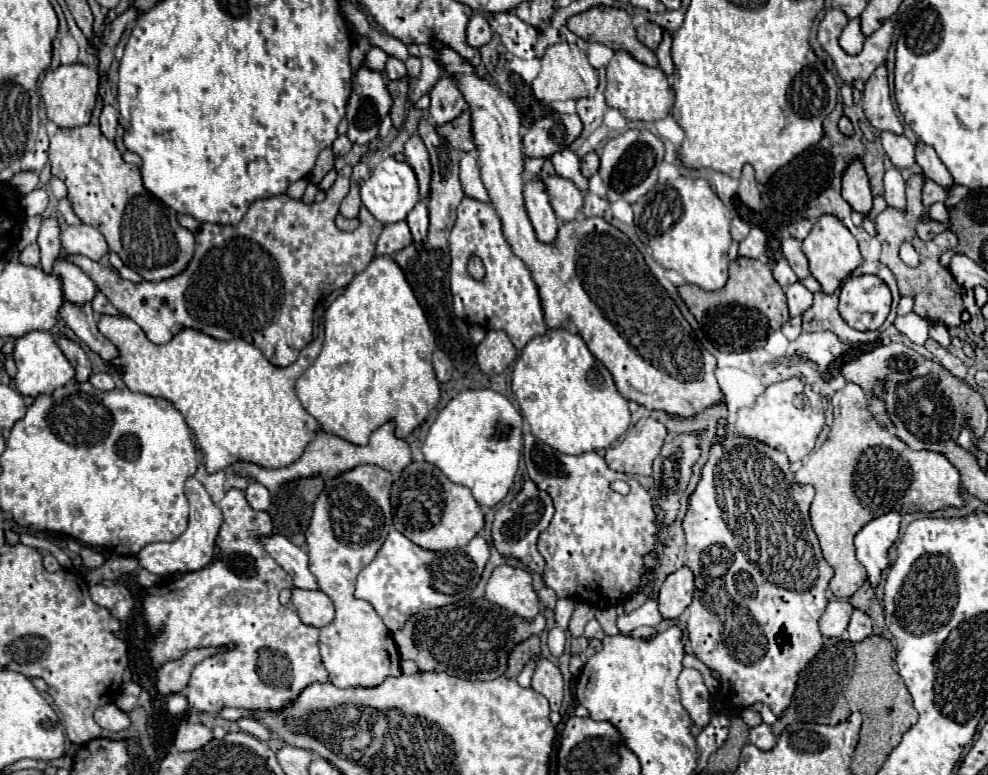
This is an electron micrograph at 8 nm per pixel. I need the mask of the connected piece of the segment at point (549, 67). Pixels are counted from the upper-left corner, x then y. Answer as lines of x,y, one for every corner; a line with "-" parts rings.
553,44
553,48
547,48
543,58
541,58
541,70
537,78
533,80
533,94
541,102
555,102
555,100
579,100
579,98
589,98
595,94
599,84
597,70
589,64
587,54
577,46
577,44

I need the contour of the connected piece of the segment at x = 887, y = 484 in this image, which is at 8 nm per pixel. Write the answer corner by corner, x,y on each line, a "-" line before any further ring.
847,384
843,390
833,396
833,412
835,422
831,426
829,438
825,444
815,450
809,460
799,468
795,480
799,484
811,484
815,488
815,498
811,502
811,524
819,538
825,560
833,566
835,576
829,582
831,592
837,598
851,598
865,582
865,568
855,558
853,538
855,534
873,518
889,512
913,514
913,512
935,512
943,508
963,508
965,500
961,496
961,478
959,470
941,454
929,450
911,450
905,442
901,442
887,428
881,428
873,414
869,412
869,400
857,384

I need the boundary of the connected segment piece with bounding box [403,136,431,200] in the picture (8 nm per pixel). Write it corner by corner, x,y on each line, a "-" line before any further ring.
411,136
405,142
403,154
405,154
405,162
413,168
413,172
417,172
419,196
421,196
421,200
425,200
429,196
429,180
431,180
431,164
429,164
427,148
419,136

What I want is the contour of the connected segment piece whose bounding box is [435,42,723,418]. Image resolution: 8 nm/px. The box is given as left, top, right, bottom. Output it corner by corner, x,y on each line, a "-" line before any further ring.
435,42
437,60
445,70
459,82
467,104
471,106
473,120
473,140
477,144
477,164
481,168
481,180
491,196
491,202
503,222
503,234
511,244
511,250
527,264
533,274
533,280
539,288
545,322
549,328
563,328
573,322
587,342
593,356
613,374
617,390
631,402
637,402
649,410
663,410
669,416
691,418
699,412
721,402
723,394
715,380
715,358
697,344
691,336
691,326
681,316
675,302
667,296
661,284
655,280
647,268
643,254
637,246
615,226
603,218
575,218
559,228
559,236
553,244
543,244
537,240
535,230
527,218
523,204
523,154
521,154
521,136
519,126
521,118
517,106
511,98
503,98
497,88
481,78
473,66
469,66
453,50

